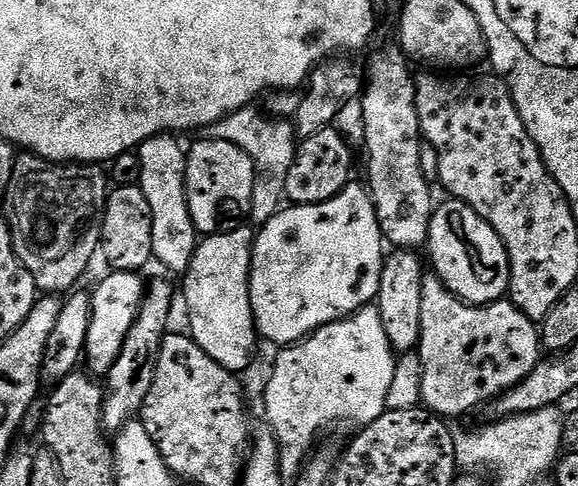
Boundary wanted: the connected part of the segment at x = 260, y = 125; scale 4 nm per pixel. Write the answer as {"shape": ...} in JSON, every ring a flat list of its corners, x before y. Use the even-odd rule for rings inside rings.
{"shape":[[248,107,233,111,213,126,218,140,228,141,241,147,253,159,255,164,255,190,251,200,250,220,255,223,268,221,274,213,279,212,285,201,285,179,289,179,289,167,293,167,293,159,297,148,295,130,292,122,274,121,266,117,256,107]]}

